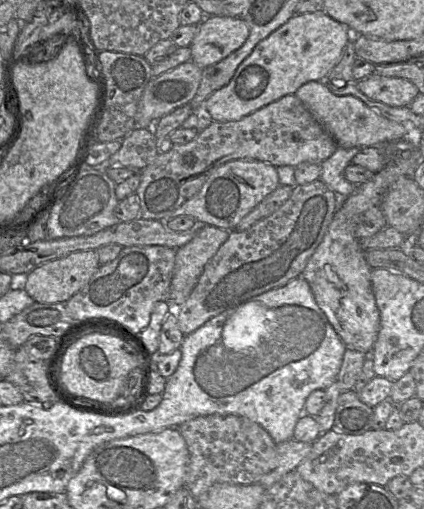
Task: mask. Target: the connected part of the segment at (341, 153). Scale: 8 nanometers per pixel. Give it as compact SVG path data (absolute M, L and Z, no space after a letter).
M337 147L336 151L321 163L320 179L331 188L340 199L345 199L353 193L355 185L346 180L344 171L352 163L354 156L365 147L344 149Z

